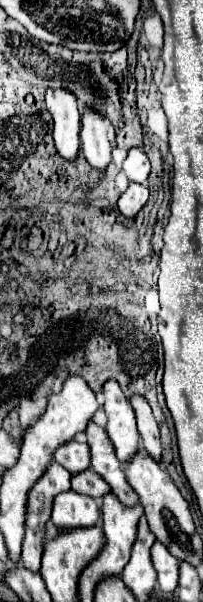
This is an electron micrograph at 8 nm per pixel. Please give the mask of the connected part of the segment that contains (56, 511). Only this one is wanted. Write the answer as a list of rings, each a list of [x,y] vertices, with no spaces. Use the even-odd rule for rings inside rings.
[[[73,490],[59,494],[53,502],[51,522],[57,530],[75,530],[95,526],[99,520],[99,510],[93,498],[85,498]]]

